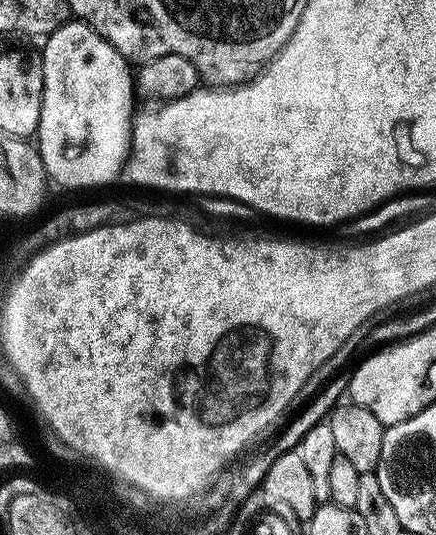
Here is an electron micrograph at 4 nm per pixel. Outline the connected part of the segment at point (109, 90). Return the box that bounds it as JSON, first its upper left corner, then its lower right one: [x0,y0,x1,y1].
[37,19,137,189]

